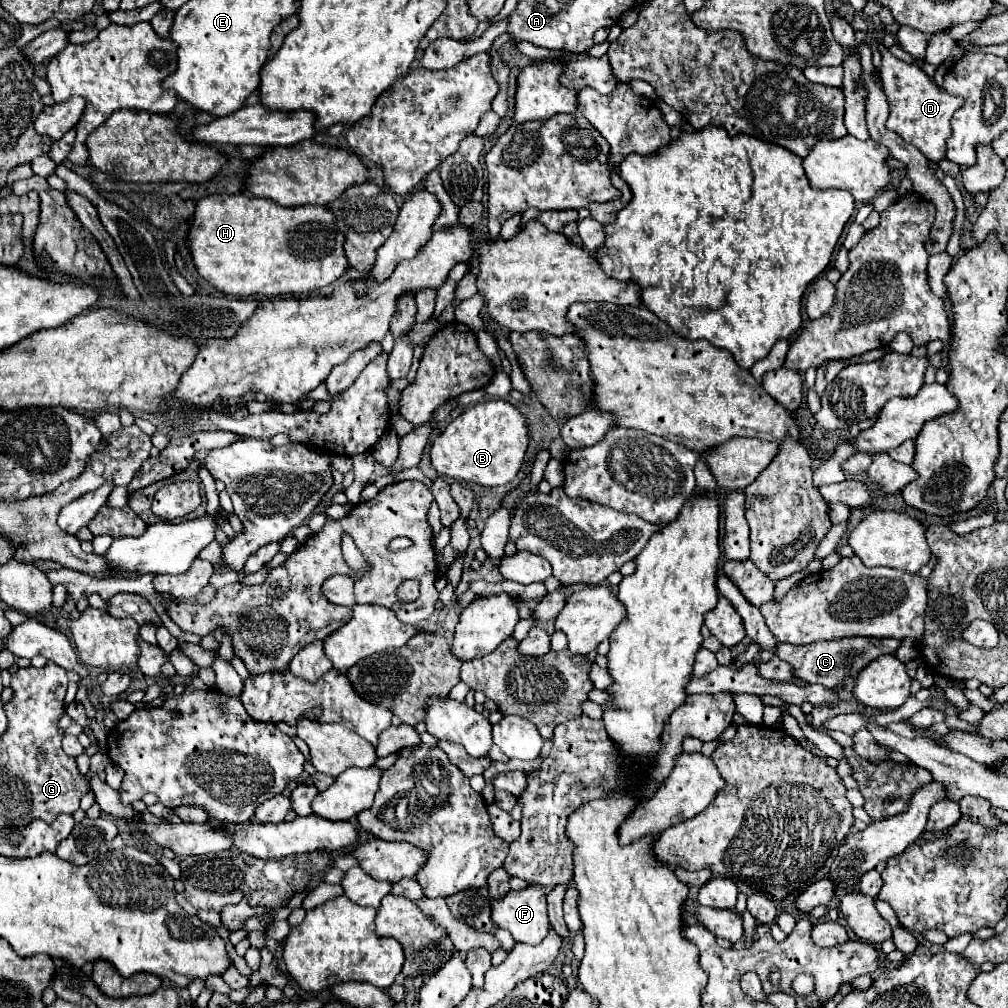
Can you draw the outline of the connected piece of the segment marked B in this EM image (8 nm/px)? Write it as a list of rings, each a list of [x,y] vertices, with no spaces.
[[[490,400],[466,408],[440,432],[430,448],[430,460],[436,472],[456,482],[502,486],[516,478],[530,444],[526,416],[506,400]]]

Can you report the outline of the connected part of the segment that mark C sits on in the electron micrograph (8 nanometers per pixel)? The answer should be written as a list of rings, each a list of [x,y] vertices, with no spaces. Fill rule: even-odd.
[[[842,638],[842,640],[830,640],[830,642],[814,642],[814,644],[776,644],[776,656],[792,664],[794,674],[798,680],[806,684],[822,684],[826,688],[834,688],[838,680],[846,672],[860,672],[866,668],[872,660],[876,660],[882,654],[894,654],[900,646],[900,640],[874,640],[874,638]]]

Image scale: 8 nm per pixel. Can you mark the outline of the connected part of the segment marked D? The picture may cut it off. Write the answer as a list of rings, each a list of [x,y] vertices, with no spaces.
[[[888,48],[882,50],[882,66],[880,66],[880,78],[882,78],[882,88],[888,98],[890,106],[890,116],[886,126],[894,130],[904,142],[912,144],[918,148],[930,162],[940,162],[944,160],[946,154],[946,140],[950,138],[950,120],[954,112],[962,106],[960,96],[952,96],[944,92],[932,78],[928,78],[920,66],[916,64],[906,64],[890,54]]]

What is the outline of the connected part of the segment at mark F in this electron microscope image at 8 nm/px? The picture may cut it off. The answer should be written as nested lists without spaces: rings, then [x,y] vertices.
[[[528,886],[520,892],[508,892],[504,898],[492,902],[492,920],[500,928],[510,930],[516,942],[540,944],[550,932],[544,890]]]

